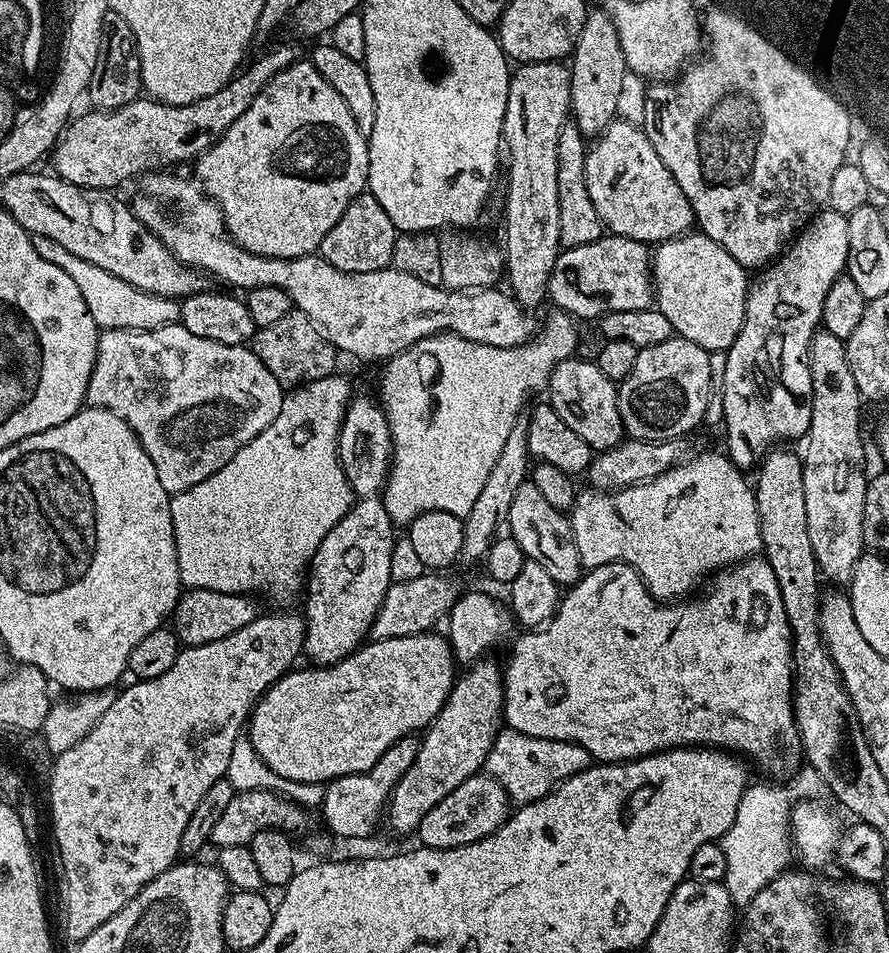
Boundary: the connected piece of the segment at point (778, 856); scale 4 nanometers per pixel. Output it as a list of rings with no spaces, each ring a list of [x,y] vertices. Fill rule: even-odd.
[[[810,766],[803,767],[798,771],[793,773],[794,778],[789,782],[789,784],[756,784],[753,783],[749,785],[747,791],[744,792],[742,796],[742,800],[739,802],[738,813],[735,814],[735,822],[734,825],[730,826],[730,830],[721,837],[720,843],[723,846],[723,854],[726,855],[726,878],[723,883],[727,885],[729,888],[729,892],[731,894],[731,900],[735,907],[745,908],[748,904],[753,900],[754,895],[758,894],[759,890],[762,890],[762,887],[768,885],[770,881],[773,880],[774,877],[780,875],[785,869],[789,867],[789,860],[792,860],[792,843],[791,843],[791,815],[792,808],[794,804],[802,799],[815,799],[821,797],[822,794],[825,795],[827,793],[827,785],[821,780],[820,775],[817,771],[813,770]]]

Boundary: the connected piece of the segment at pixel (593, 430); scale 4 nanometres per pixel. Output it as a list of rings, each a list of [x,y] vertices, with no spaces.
[[[569,358],[560,361],[546,385],[547,399],[552,409],[596,452],[605,452],[607,448],[613,448],[615,444],[625,439],[624,423],[618,410],[617,385],[591,359]]]

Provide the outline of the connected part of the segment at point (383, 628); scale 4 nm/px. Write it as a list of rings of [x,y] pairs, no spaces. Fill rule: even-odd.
[[[425,574],[406,582],[393,582],[386,590],[386,598],[372,623],[371,639],[406,638],[410,634],[435,629],[436,623],[447,617],[461,595],[462,588],[448,574]]]

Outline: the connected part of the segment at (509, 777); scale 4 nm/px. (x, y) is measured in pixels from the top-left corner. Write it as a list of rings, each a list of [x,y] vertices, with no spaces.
[[[505,727],[496,736],[494,746],[486,758],[483,771],[500,783],[513,805],[541,800],[557,784],[590,767],[588,751],[565,740],[534,738]]]

